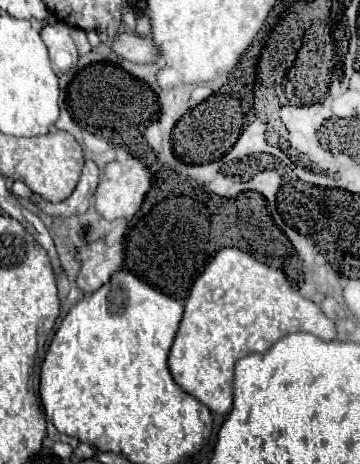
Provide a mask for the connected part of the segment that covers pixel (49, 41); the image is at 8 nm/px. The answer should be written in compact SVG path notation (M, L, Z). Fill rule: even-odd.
M58 22L54 26L42 28L42 40L48 48L52 68L56 74L64 74L66 70L72 70L78 64L78 52L76 44L70 36L70 28L64 22Z

